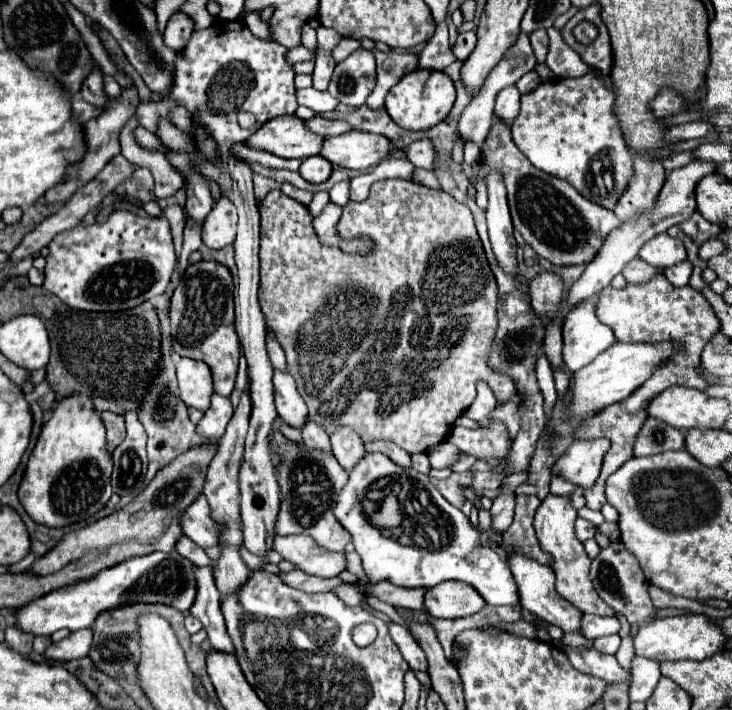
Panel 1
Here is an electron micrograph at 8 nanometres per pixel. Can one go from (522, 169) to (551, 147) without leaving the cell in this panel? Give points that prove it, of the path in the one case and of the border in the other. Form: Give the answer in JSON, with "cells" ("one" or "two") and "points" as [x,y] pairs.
{"cells":"two","points":[[510,127],[515,145],[537,169],[547,173],[547,175],[552,175],[557,177],[557,179],[569,182],[587,201],[592,201],[603,208]]}

